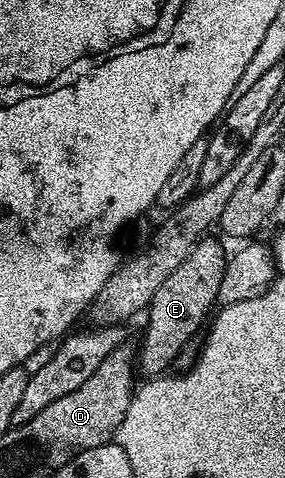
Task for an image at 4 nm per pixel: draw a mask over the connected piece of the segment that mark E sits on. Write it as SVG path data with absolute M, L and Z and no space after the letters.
M208 240L199 241L180 267L172 271L152 295L145 314L146 330L142 333L142 346L136 349L137 368L141 372L143 369L147 378L153 379L165 374L169 370L166 368L177 362L187 348L186 344L197 335L202 324L202 328L207 324L212 310L218 305L217 292L224 278L228 250L220 242Z

